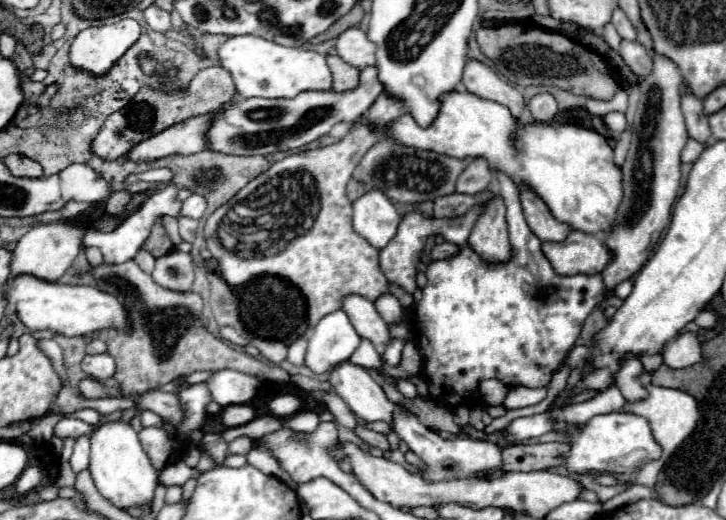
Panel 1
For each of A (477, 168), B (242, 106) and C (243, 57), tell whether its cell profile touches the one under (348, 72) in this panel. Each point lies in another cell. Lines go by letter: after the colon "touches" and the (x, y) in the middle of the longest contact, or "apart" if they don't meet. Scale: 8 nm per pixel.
A: apart
B: touches (349, 88)
C: touches (329, 69)

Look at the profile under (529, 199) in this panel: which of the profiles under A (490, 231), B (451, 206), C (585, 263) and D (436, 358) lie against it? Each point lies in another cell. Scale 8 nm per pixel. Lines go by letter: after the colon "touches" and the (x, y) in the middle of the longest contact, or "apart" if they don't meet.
A: apart
B: apart
C: touches (558, 241)
D: touches (525, 218)

